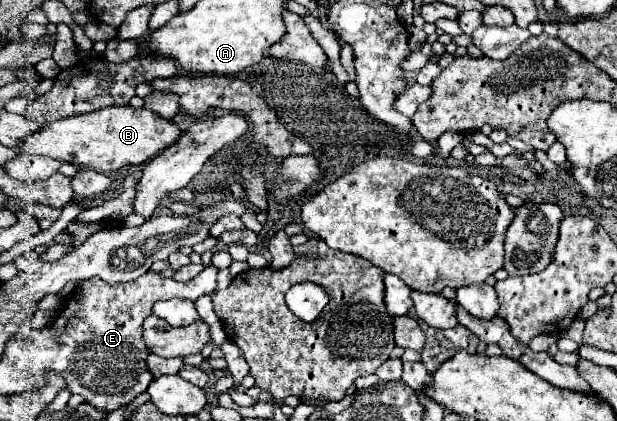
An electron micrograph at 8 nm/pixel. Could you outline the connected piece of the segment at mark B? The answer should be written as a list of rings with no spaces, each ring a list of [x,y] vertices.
[[[104,107],[98,111],[62,117],[52,121],[34,133],[30,133],[18,147],[20,155],[46,155],[56,161],[68,161],[78,167],[94,169],[100,173],[116,171],[128,165],[148,163],[152,157],[168,149],[180,137],[180,129],[172,121],[162,121],[162,117],[142,109],[126,107]]]

